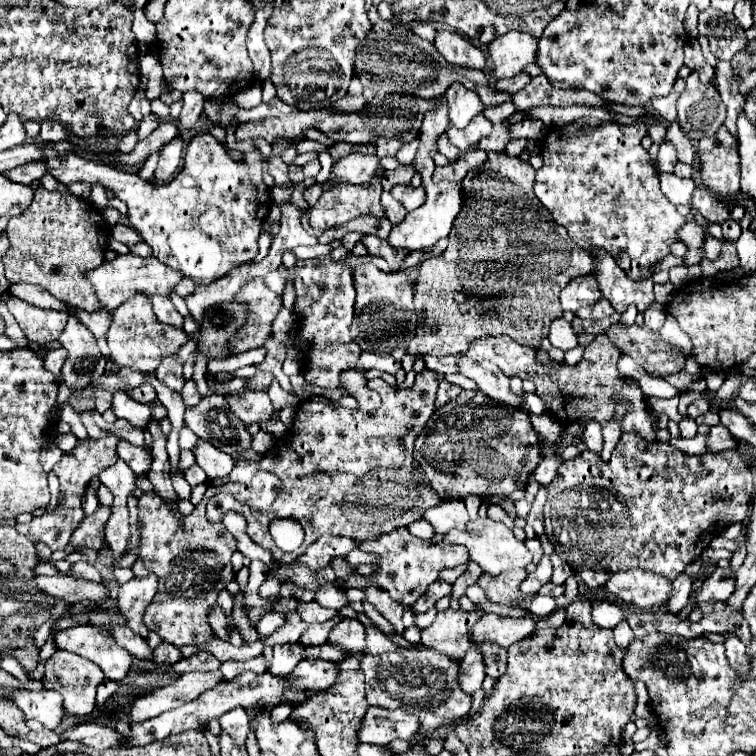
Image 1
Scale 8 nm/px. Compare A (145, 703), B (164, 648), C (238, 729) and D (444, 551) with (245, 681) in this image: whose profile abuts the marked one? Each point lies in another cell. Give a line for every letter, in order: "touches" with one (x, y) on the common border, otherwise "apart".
A: touches (179, 706)
B: apart
C: touches (231, 709)
D: apart

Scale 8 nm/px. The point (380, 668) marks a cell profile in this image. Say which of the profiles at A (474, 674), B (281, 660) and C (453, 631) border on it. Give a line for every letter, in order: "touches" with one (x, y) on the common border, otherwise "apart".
A: touches (458, 680)
B: apart
C: touches (453, 657)

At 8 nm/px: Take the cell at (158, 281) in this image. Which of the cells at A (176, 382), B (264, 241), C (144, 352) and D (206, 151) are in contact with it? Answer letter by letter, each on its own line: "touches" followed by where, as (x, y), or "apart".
A: apart
B: apart
C: touches (131, 298)
D: touches (168, 264)

